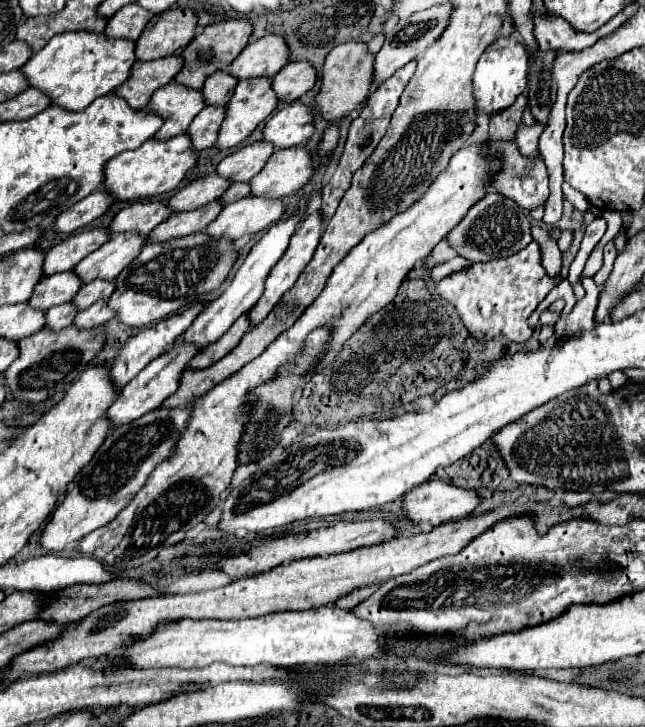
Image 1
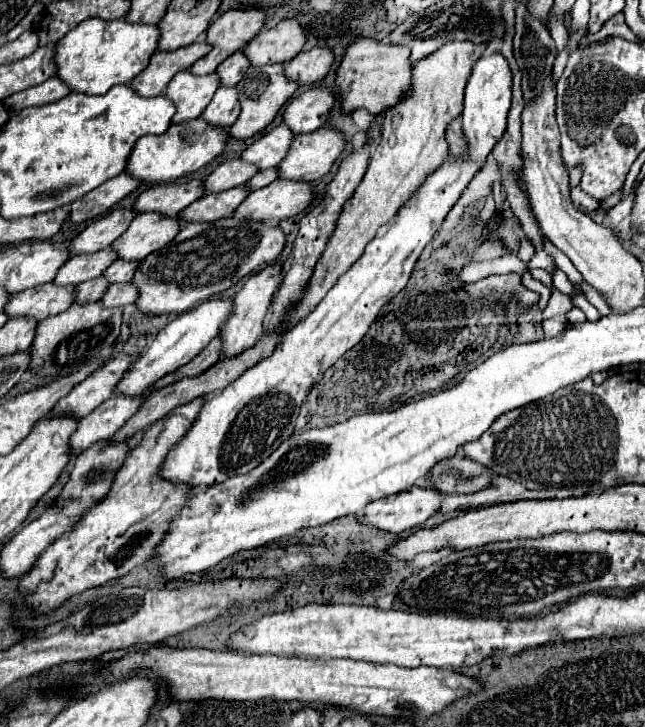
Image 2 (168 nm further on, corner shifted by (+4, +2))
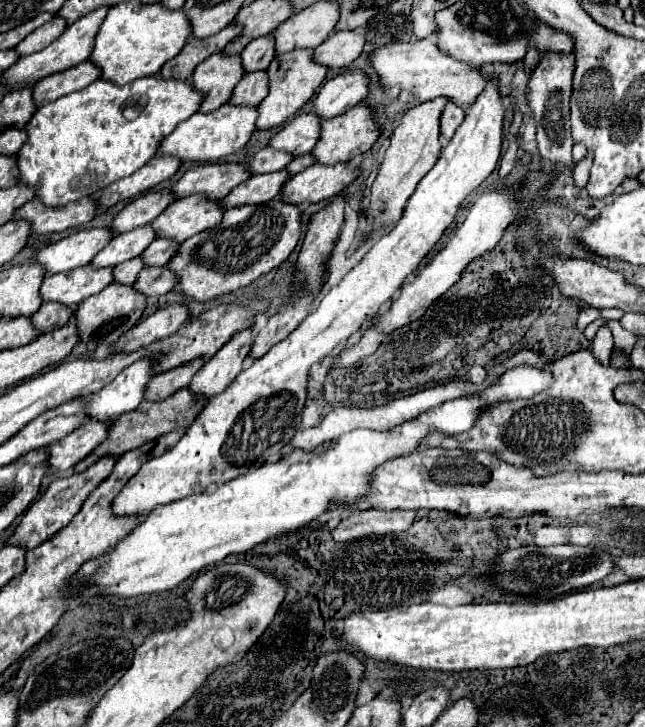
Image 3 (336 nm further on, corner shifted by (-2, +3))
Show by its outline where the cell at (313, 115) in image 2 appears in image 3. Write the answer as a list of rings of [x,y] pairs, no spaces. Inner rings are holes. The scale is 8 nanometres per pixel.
[[[358,70],[342,72],[328,80],[316,94],[314,106],[316,114],[322,118],[334,118],[338,114],[344,114],[358,102],[362,102],[368,94],[370,76]]]

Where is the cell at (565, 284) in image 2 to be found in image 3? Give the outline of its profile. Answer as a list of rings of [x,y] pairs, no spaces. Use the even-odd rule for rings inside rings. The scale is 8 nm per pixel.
[[[602,326],[589,345],[595,358],[598,358],[602,365],[610,366],[610,356],[608,355],[612,353],[614,346],[611,329],[608,326]]]

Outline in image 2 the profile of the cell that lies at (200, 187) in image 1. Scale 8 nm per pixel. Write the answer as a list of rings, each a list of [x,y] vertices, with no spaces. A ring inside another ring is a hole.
[[[230,159],[216,167],[206,179],[204,179],[204,193],[220,193],[232,187],[238,187],[246,183],[258,169],[250,163],[244,163],[240,159]]]

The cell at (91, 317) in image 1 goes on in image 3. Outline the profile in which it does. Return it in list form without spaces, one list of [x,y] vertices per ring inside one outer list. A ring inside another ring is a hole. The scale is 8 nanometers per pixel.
[[[148,266],[140,272],[134,288],[144,296],[162,296],[178,284],[176,274],[168,266]]]

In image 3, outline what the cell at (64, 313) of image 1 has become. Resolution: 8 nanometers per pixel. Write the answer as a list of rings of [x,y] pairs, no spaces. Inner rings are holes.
[[[140,256],[132,258],[128,262],[122,262],[114,268],[114,280],[120,284],[134,284],[142,268],[144,268],[144,260]]]

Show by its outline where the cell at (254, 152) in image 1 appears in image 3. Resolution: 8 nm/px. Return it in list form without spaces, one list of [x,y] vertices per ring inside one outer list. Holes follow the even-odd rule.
[[[314,112],[298,114],[284,126],[284,130],[280,130],[272,138],[270,146],[276,150],[288,150],[296,156],[302,156],[310,152],[312,146],[316,146],[320,138],[320,122],[322,118]]]

